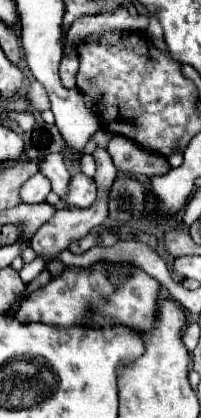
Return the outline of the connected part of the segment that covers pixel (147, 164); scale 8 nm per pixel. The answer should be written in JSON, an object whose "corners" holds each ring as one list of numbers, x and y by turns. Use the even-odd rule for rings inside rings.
{"corners":[[116,136,114,140,110,140,108,152,110,152,112,160,116,160,116,170,120,170,120,172,128,172,134,176,142,174,142,176,154,178,154,176,166,174,170,170,170,164,164,156,142,152,134,146,132,140,128,140,124,136]]}

